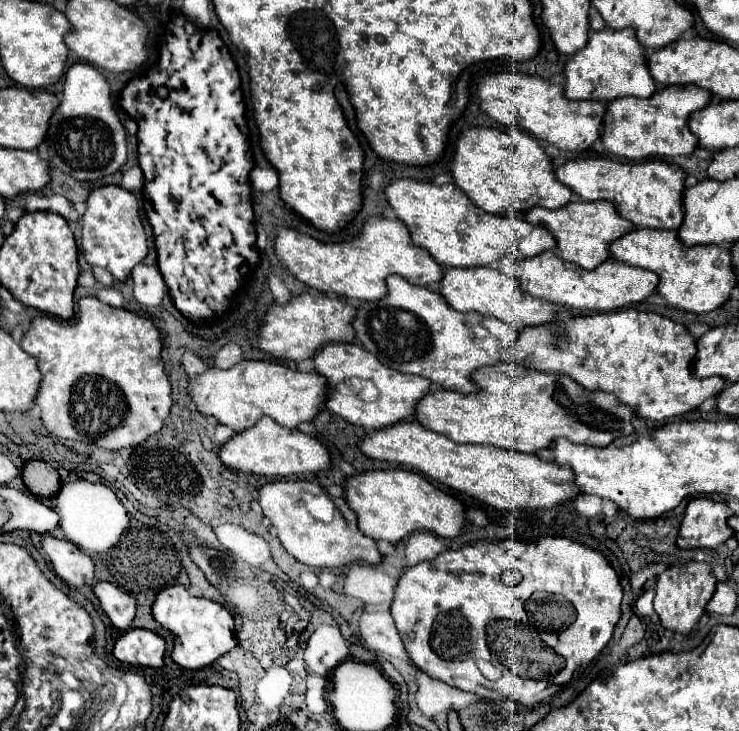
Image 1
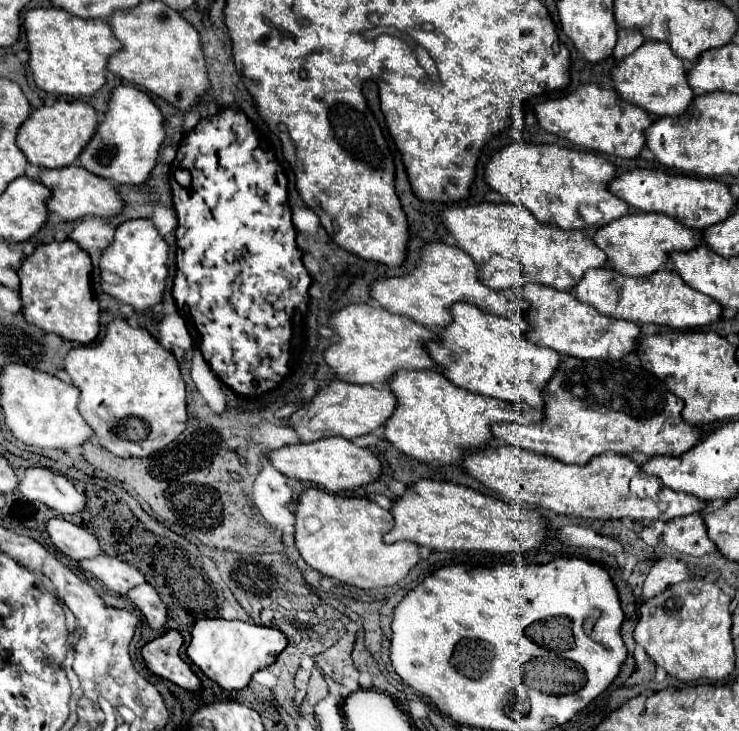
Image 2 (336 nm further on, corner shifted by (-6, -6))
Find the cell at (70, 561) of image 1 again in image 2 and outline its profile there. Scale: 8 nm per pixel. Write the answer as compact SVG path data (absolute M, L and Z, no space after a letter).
M100 554L98 558L92 558L88 562L80 562L80 566L90 572L96 580L104 582L104 586L118 596L126 596L132 588L146 582L144 574L138 568L118 558L110 558L106 554Z

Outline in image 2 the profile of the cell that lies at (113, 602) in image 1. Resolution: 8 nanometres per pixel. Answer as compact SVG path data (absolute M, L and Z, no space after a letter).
M142 584L136 586L134 590L130 590L128 598L138 606L138 610L146 616L148 624L154 630L162 630L168 622L168 612L166 612L166 604L160 600L158 592L150 586L150 584Z

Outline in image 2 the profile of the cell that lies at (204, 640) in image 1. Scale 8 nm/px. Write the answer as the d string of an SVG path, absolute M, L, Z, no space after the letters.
M198 620L192 628L192 642L186 650L188 658L224 690L242 690L248 686L252 674L270 666L278 654L288 646L288 638L276 630L242 620Z

